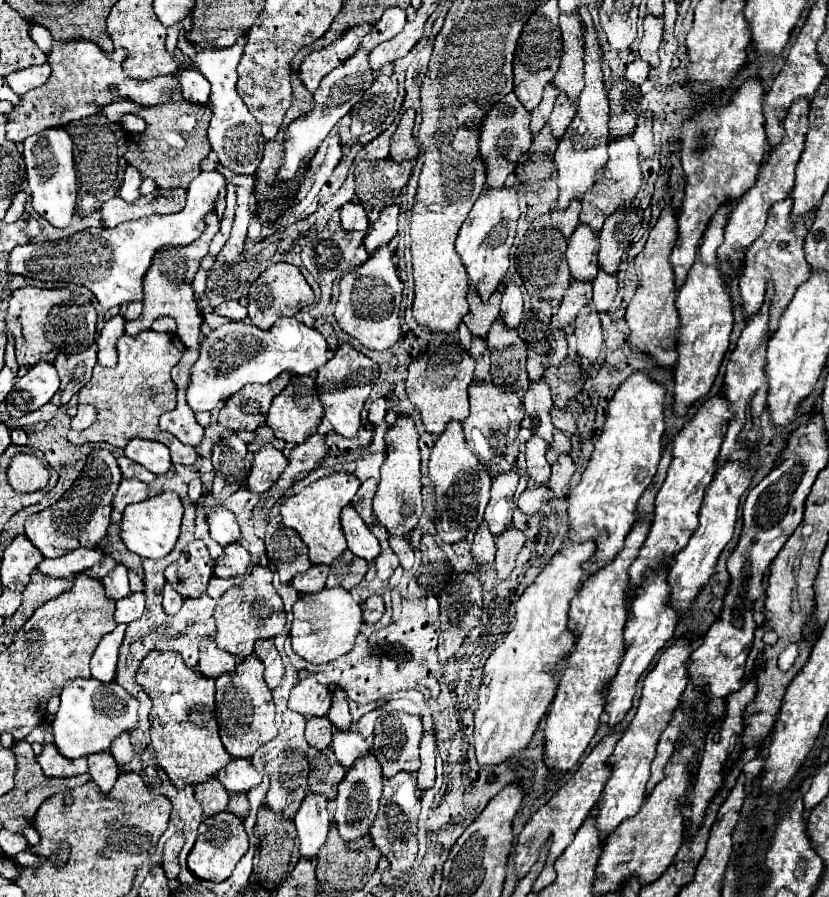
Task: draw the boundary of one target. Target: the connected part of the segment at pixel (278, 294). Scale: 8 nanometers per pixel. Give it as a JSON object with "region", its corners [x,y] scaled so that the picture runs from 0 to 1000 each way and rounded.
{"region":[[[344,292],[327,294],[300,319],[300,357],[315,368],[324,368],[334,355],[356,352],[366,341],[375,339],[378,332],[380,332],[380,328],[375,323],[375,319],[370,317],[370,312],[366,310],[366,305],[361,303],[361,299],[356,299],[353,294],[344,294]]]}

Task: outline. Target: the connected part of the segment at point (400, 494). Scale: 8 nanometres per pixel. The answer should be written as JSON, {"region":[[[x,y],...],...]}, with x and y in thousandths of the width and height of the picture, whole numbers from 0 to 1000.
{"region":[[[481,466],[469,482],[464,484],[467,493],[467,513],[460,520],[460,537],[450,555],[450,571],[460,586],[467,589],[474,598],[491,598],[501,591],[508,577],[508,504],[505,504],[505,484],[496,466]]]}

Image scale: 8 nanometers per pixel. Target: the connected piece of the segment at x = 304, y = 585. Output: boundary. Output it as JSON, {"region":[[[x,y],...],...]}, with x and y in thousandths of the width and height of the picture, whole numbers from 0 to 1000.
{"region":[[[375,631],[370,638],[358,640],[351,647],[351,653],[361,662],[380,662],[380,660],[387,660],[392,656],[394,638],[397,638],[397,631]]]}

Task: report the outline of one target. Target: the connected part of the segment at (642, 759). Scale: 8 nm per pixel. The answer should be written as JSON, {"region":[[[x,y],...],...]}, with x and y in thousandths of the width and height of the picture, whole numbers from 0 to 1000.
{"region":[[[819,711],[812,720],[807,720],[793,742],[778,754],[776,760],[776,776],[771,780],[771,789],[756,814],[752,816],[749,825],[742,832],[742,838],[735,845],[739,856],[735,872],[723,890],[723,905],[720,905],[720,923],[727,930],[727,936],[759,910],[766,910],[778,892],[780,870],[783,870],[783,854],[790,845],[790,832],[795,827],[795,818],[800,809],[809,803],[809,792],[819,789],[819,774],[824,774],[824,765],[829,765],[829,734],[834,731],[834,713]]]}

